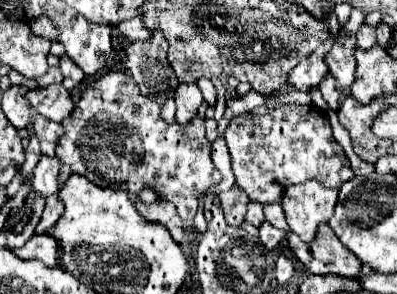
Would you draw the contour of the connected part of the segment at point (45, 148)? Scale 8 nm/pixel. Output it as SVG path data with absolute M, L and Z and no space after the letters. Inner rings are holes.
M35 116L35 120L33 120L33 134L41 142L41 154L55 156L55 146L59 144L61 136L65 134L65 130L63 130L63 124L47 122L47 118Z

